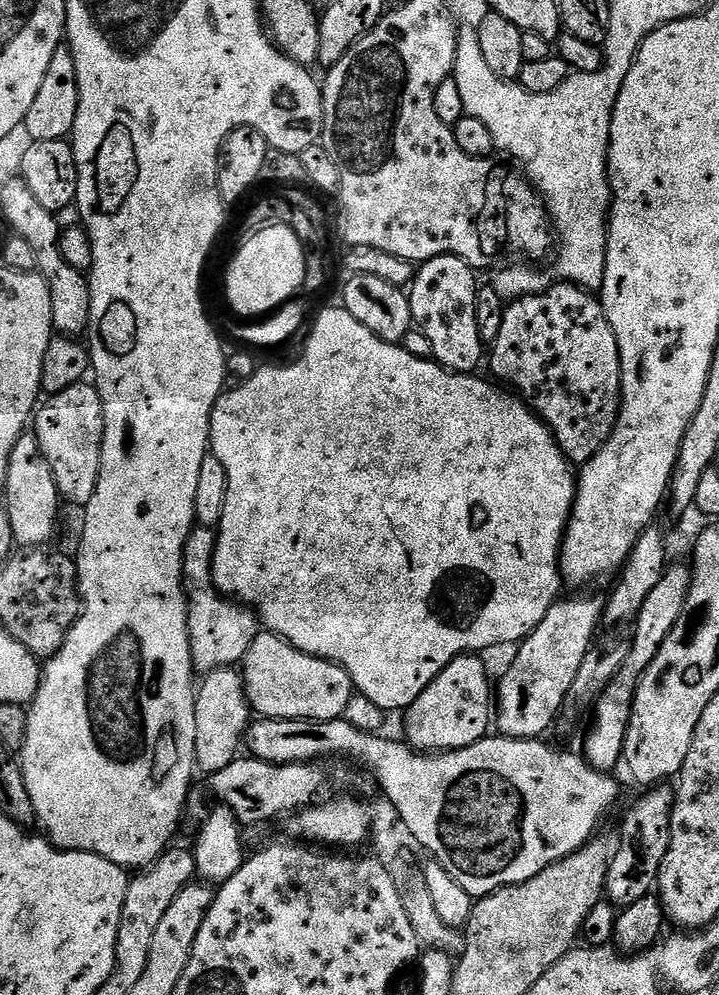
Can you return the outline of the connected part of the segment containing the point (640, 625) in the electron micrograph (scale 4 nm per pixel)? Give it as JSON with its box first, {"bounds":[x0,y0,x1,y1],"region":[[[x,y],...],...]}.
{"bounds":[582,562,692,770],"region":[[[672,562],[665,568],[658,586],[650,590],[631,631],[632,645],[630,654],[626,654],[626,662],[622,662],[618,674],[614,674],[614,678],[600,691],[600,695],[594,701],[596,717],[592,720],[592,729],[589,730],[582,749],[584,759],[592,768],[612,770],[616,763],[621,763],[626,730],[632,717],[632,703],[636,697],[636,685],[640,675],[650,666],[650,662],[654,662],[662,642],[666,642],[666,634],[674,630],[674,622],[678,622],[678,614],[682,614],[682,606],[686,606],[691,585],[692,574],[689,565]]]}

